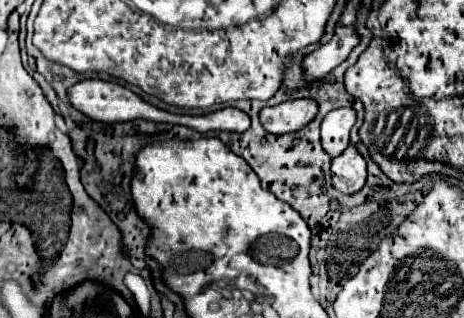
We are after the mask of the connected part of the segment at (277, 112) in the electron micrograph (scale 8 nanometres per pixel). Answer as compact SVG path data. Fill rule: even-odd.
M293 98L273 108L263 108L259 112L261 124L271 134L297 132L307 126L319 112L319 106L313 98Z

